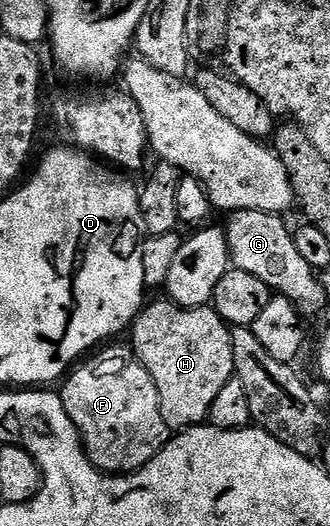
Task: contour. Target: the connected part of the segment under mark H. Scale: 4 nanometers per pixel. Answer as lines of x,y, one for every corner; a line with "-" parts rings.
163,302
163,304
147,303
142,311
138,313
138,317
129,329
128,336
134,339
132,343
132,351
138,357
138,361
144,366
144,370
148,370
148,374
152,374
152,382
156,382
156,394
160,394
160,414
164,414
164,422
167,429
185,430
187,428
197,428
207,423
210,415
210,407
216,398
216,394
220,394
223,386
228,386
228,382
235,379
234,375
234,359
232,358
232,338
230,337
231,329
225,320
220,318
220,314
212,306
205,308
181,308
179,304
171,304

